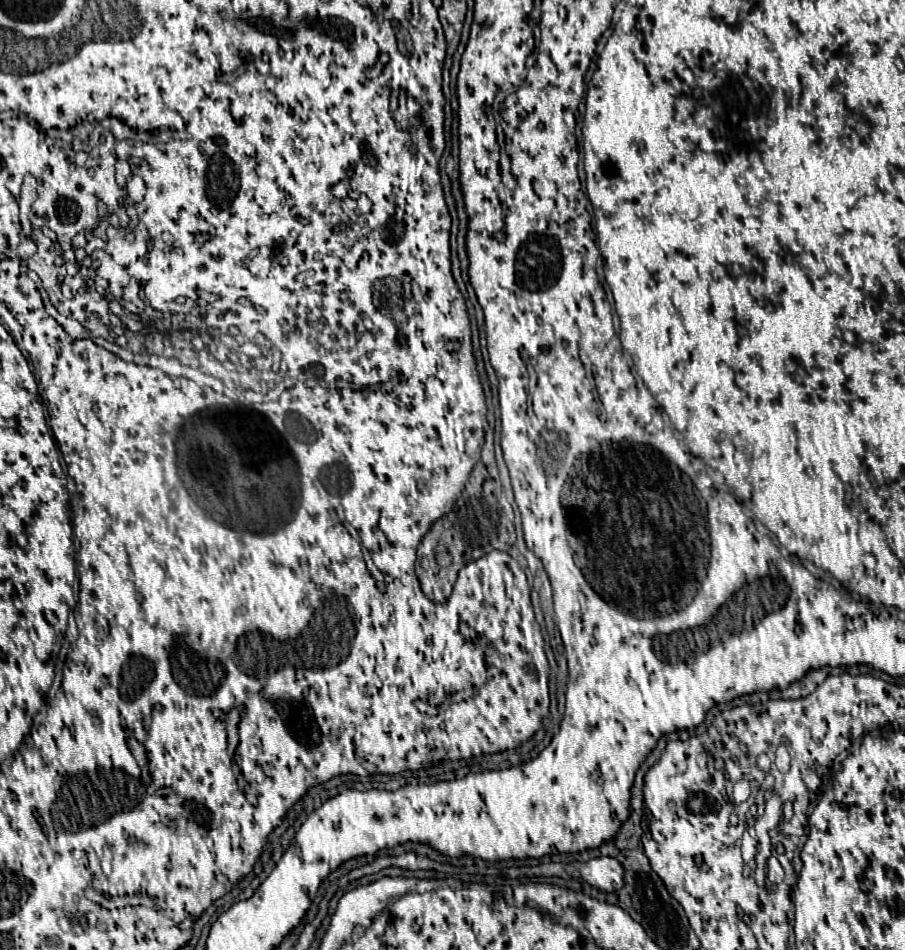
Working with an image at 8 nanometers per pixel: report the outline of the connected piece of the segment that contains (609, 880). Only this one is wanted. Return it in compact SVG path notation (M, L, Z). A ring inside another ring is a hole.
M595 857L585 863L573 863L579 871L581 881L601 889L601 891L619 891L623 887L623 867L613 857Z

